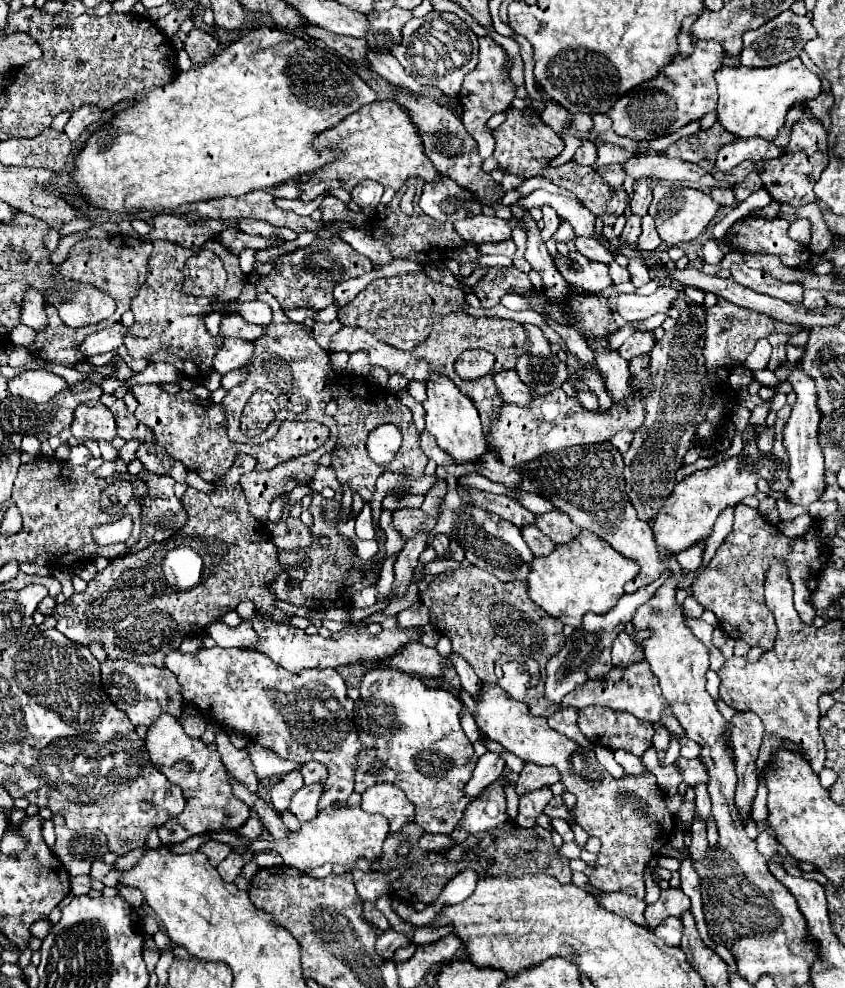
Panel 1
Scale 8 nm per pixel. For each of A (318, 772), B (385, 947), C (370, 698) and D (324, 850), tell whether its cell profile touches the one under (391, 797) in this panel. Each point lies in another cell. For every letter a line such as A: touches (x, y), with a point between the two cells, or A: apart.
A: apart
B: apart
C: touches (400, 789)
D: touches (377, 814)

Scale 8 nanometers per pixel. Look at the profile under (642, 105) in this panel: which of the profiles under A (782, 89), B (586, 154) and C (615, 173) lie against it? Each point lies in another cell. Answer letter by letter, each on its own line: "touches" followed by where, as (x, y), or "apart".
A: touches (716, 85)
B: apart
C: apart

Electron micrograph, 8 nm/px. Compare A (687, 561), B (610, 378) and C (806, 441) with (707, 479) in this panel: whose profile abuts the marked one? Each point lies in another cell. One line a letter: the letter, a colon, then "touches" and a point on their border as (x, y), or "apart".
A: touches (689, 547)
B: apart
C: touches (789, 479)

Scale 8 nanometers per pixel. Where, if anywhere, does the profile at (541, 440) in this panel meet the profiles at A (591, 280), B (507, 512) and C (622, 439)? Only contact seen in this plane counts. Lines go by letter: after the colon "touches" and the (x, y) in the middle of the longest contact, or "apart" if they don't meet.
A: apart
B: apart
C: touches (620, 430)

